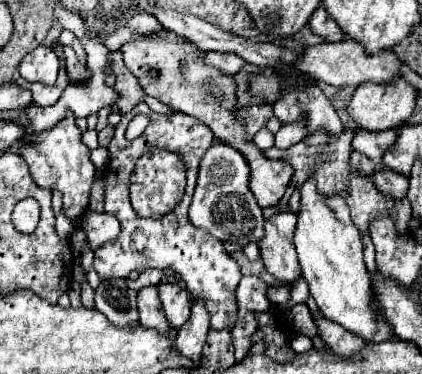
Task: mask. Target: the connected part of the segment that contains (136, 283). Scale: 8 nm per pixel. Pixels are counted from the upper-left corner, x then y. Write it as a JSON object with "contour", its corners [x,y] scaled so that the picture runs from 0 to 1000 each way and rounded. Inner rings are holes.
{"contour":[[[348,719],[332,733],[332,741],[325,749],[301,743],[301,762],[308,767],[308,773],[320,773],[322,778],[355,762],[372,765],[386,735],[389,727],[384,722],[377,725],[374,719]]]}

